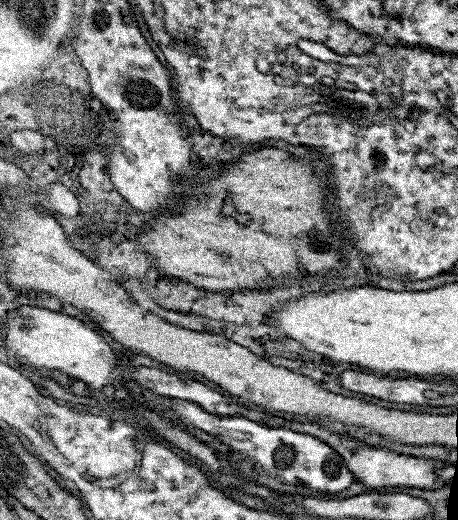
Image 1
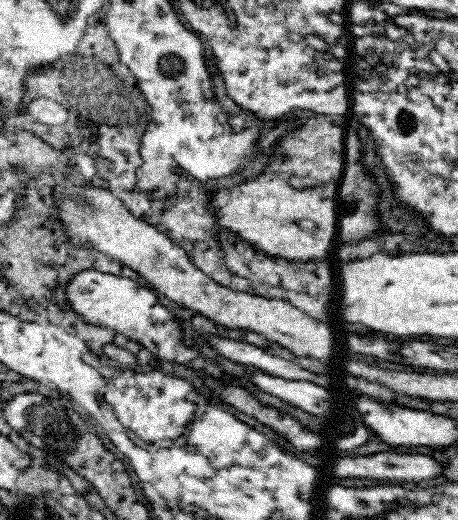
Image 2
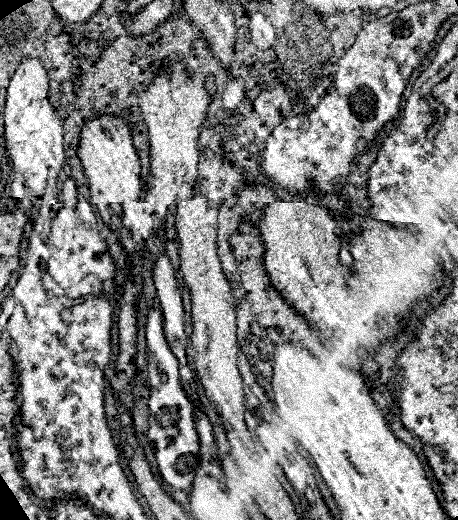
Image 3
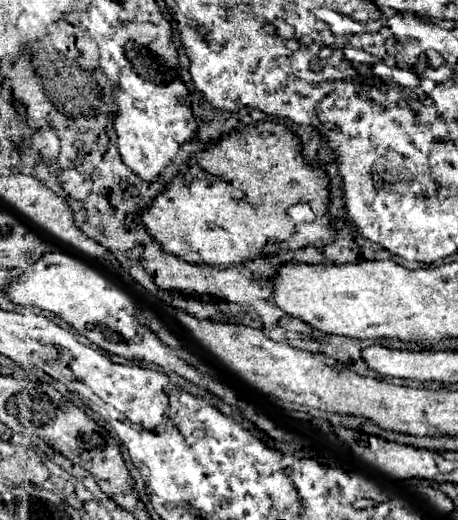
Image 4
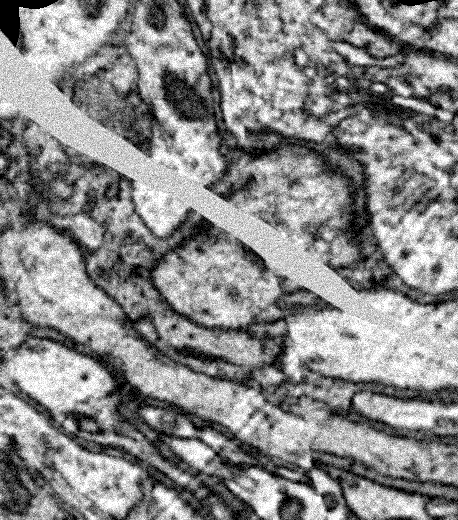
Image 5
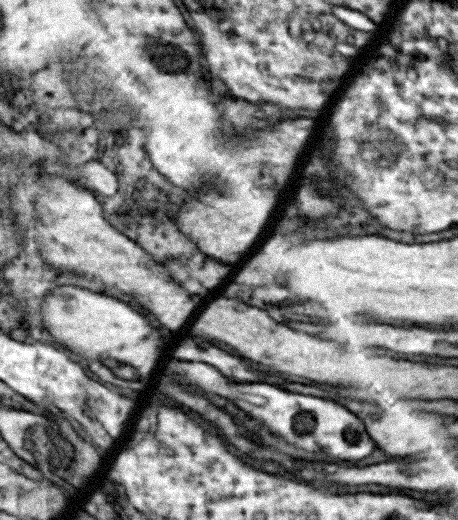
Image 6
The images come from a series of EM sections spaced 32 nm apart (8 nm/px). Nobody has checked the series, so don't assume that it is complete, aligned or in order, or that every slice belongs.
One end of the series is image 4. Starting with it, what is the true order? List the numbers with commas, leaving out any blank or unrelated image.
4, 5, 6, 1, 3, 2

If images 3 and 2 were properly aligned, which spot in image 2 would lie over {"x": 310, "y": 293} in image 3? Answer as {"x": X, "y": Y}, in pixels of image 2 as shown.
{"x": 312, "y": 231}

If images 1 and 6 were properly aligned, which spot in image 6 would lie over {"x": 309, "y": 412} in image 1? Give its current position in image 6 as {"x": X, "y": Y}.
{"x": 329, "y": 378}

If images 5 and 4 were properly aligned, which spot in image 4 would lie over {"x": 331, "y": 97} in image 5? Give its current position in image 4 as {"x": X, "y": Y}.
{"x": 314, "y": 69}

